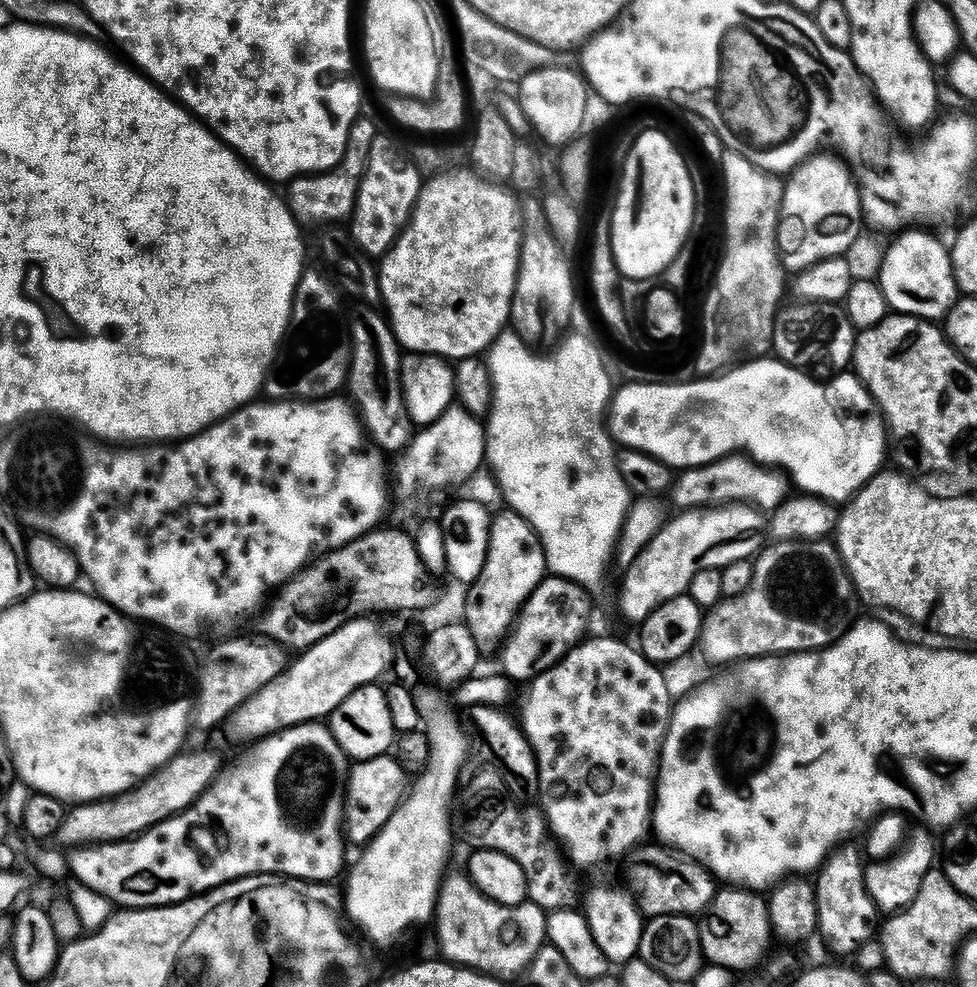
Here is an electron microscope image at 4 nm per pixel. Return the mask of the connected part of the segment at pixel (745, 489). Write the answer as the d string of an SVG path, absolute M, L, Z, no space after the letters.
M744 454L725 456L723 460L715 460L705 468L689 468L681 476L684 477L676 486L676 504L680 510L698 510L703 506L726 506L732 502L730 500L747 502L760 510L775 510L784 503L789 495L788 488L790 489L789 481L779 471Z

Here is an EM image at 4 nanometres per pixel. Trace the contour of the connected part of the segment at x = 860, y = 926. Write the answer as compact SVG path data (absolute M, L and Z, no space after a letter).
M844 846L828 857L814 880L816 889L816 909L818 910L818 936L828 943L828 948L836 956L855 957L856 951L867 944L878 932L876 916L878 909L869 898L864 882L865 865L860 864L862 852Z

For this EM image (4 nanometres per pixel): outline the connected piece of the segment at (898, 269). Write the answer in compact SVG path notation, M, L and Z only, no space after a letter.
M900 234L892 245L887 245L884 265L878 283L886 294L886 302L893 313L916 316L920 320L940 322L952 310L958 299L956 275L952 269L952 253L945 248L904 248L910 240Z

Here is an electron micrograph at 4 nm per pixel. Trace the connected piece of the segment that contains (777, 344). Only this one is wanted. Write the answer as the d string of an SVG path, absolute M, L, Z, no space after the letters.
M796 302L793 308L785 307L776 317L776 333L772 339L774 352L785 364L801 370L812 370L815 364L829 364L836 370L853 363L857 329L852 327L847 312L840 304Z

